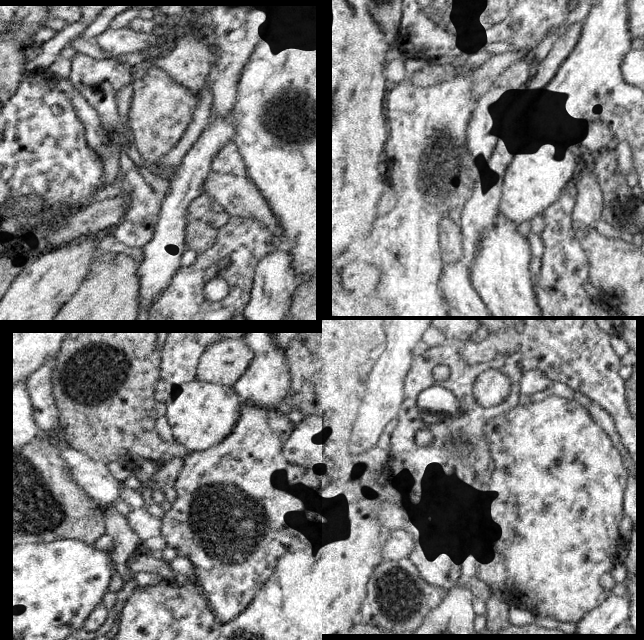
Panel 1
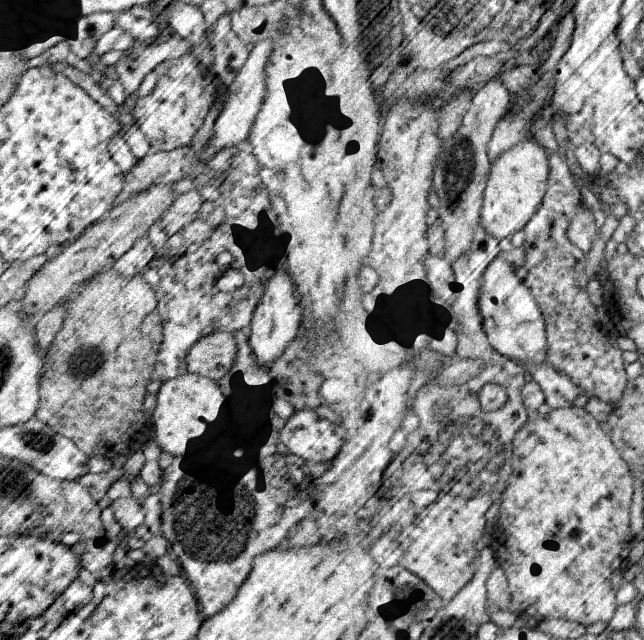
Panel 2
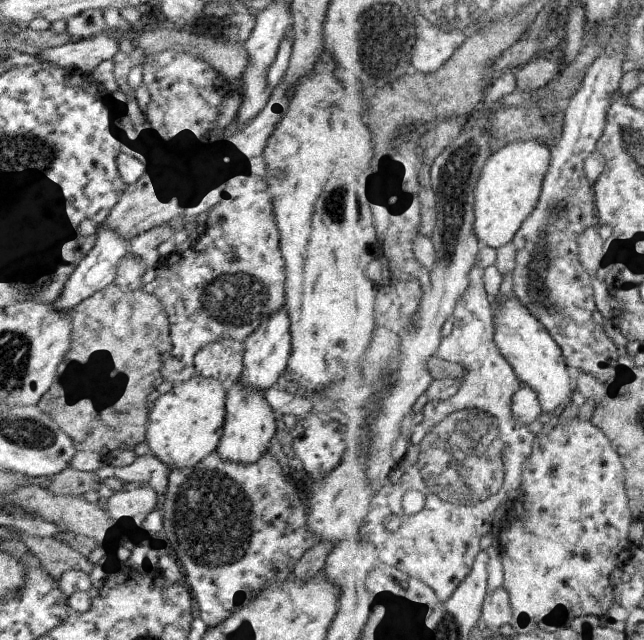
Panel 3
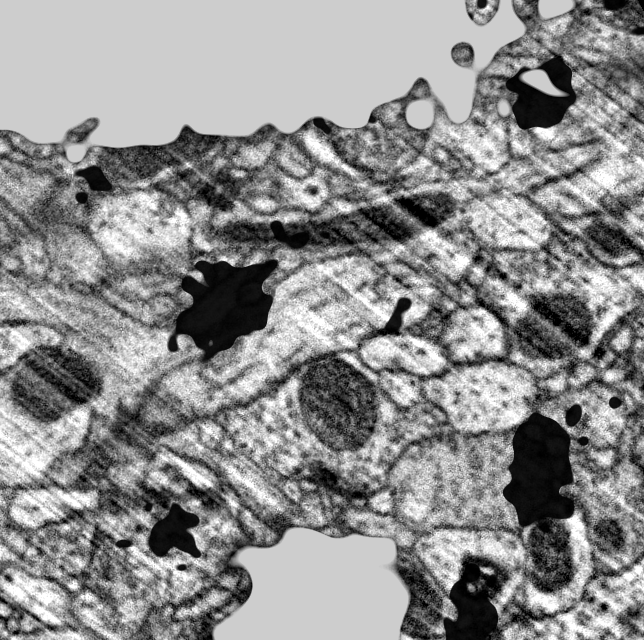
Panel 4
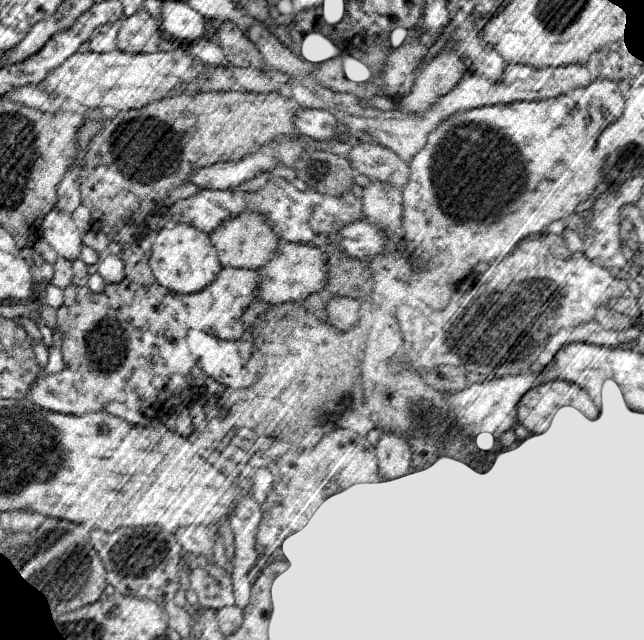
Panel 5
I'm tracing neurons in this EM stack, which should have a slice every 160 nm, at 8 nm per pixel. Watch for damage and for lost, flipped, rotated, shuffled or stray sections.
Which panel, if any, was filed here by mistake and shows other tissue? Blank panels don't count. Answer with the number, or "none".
none

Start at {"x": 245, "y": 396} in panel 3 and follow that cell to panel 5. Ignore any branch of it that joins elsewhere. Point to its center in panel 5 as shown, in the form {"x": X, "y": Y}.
{"x": 298, "y": 270}

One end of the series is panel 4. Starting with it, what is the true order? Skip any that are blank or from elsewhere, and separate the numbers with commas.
4, 3, 2, 1, 5

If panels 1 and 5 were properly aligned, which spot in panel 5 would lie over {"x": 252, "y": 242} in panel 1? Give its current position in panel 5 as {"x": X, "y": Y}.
{"x": 353, "y": 220}

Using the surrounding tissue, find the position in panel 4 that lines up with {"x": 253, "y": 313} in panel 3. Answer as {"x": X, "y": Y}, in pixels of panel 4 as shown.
{"x": 347, "y": 385}

